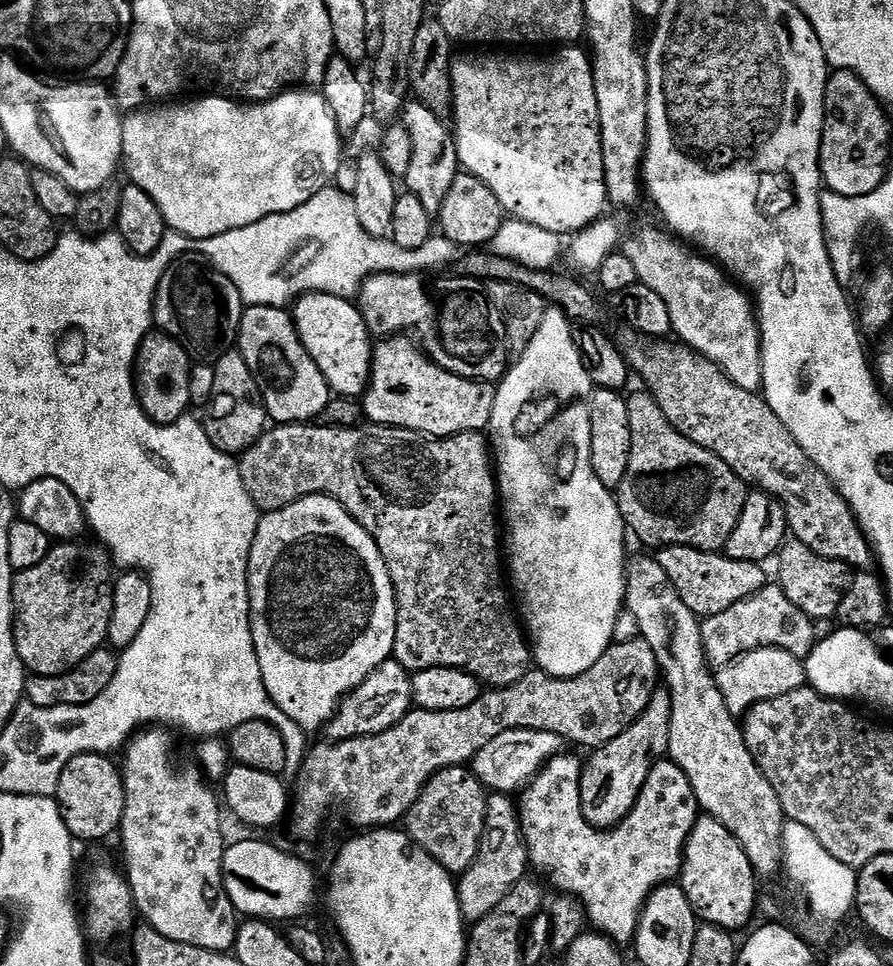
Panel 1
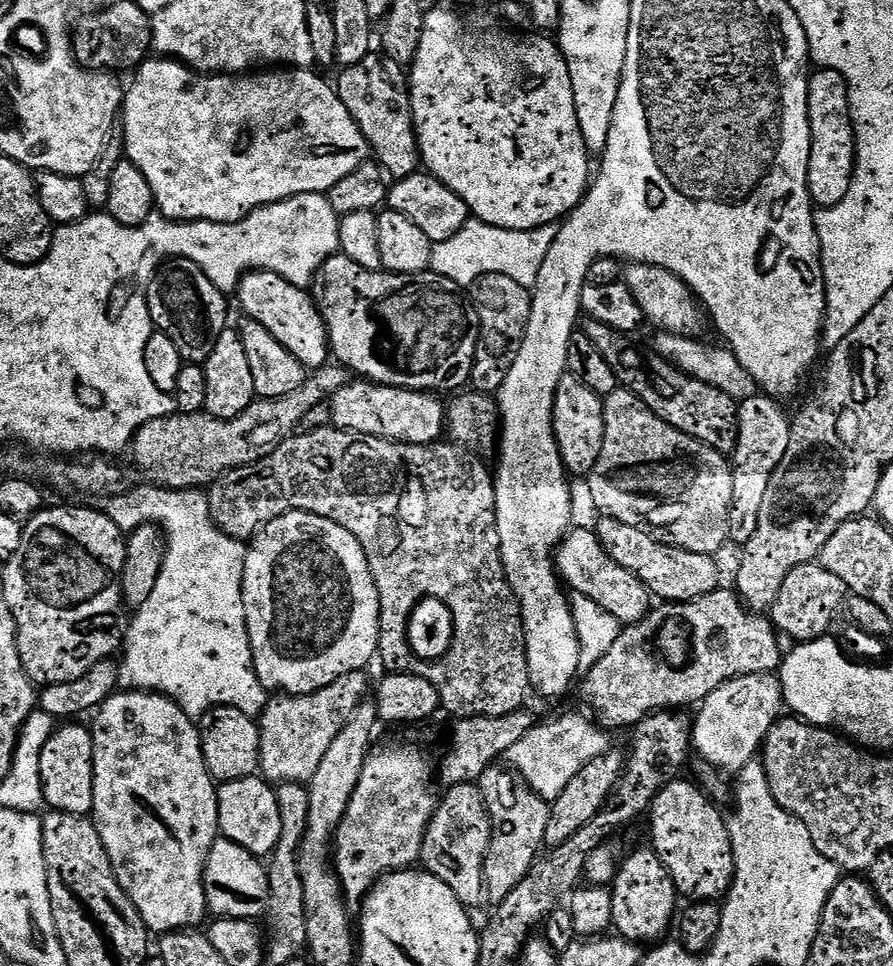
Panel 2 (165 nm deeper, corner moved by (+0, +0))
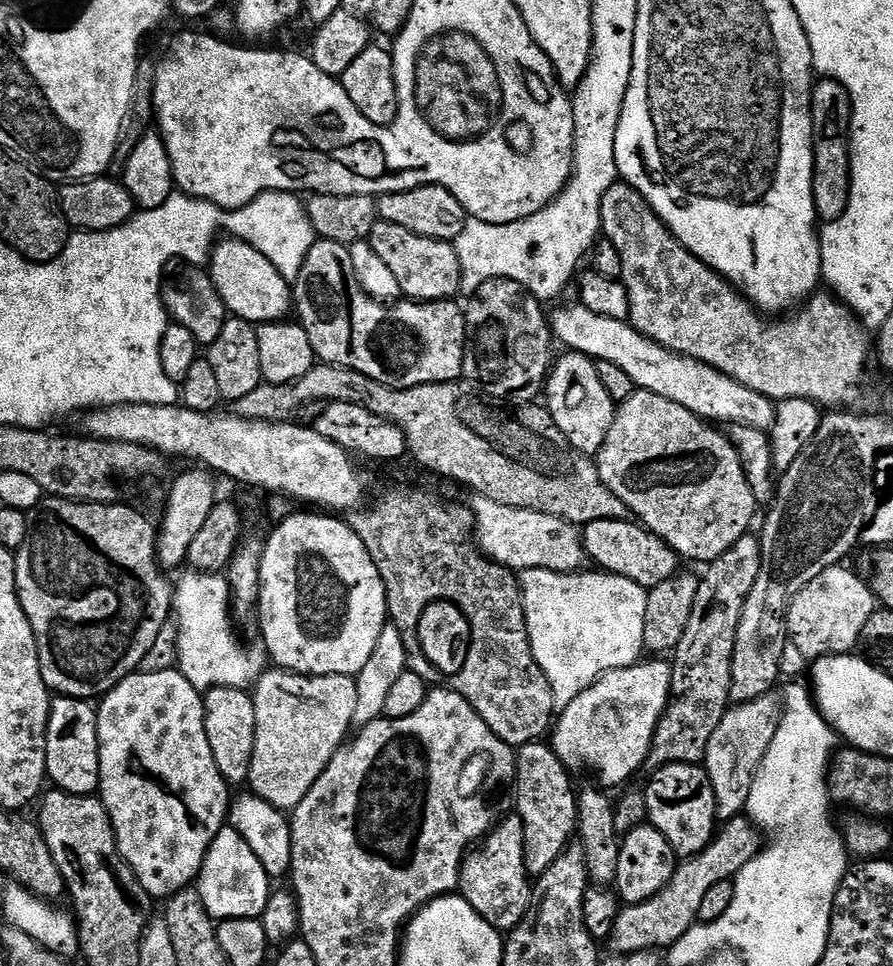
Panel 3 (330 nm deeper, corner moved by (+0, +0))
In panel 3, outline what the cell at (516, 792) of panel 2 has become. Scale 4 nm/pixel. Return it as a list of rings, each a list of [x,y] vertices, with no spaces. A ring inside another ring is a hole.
[[[535,742],[525,745],[519,749],[516,757],[516,787],[514,789],[514,808],[518,813],[521,822],[524,824],[524,861],[528,864],[529,873],[533,877],[538,878],[543,872],[557,860],[558,857],[564,853],[564,849],[568,847],[570,841],[573,839],[574,833],[578,828],[578,817],[576,814],[576,801],[578,799],[577,789],[572,789],[572,780],[570,777],[569,769],[565,768],[563,762],[556,757],[556,752],[552,747],[544,742]]]

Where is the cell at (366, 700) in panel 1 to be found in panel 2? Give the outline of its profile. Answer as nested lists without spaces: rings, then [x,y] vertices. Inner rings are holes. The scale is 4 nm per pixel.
[[[363,671],[351,672],[318,690],[305,696],[277,695],[269,699],[268,707],[259,717],[260,726],[260,772],[263,779],[279,786],[286,783],[304,784],[314,778],[314,770],[322,763],[322,758],[330,750],[330,744],[348,725],[348,720],[365,703],[368,692],[368,680]]]

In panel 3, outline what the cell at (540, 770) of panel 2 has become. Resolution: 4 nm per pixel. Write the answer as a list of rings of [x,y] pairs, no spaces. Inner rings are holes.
[[[652,658],[649,664],[644,663],[637,662],[629,669],[610,670],[606,675],[598,677],[586,691],[580,692],[571,702],[563,705],[564,713],[559,713],[550,732],[550,747],[554,749],[556,757],[563,762],[565,768],[575,770],[589,764],[594,771],[600,772],[601,778],[604,779],[603,787],[608,790],[612,790],[615,784],[626,783],[636,771],[644,768],[658,722],[668,708],[672,691],[671,663],[664,658]]]

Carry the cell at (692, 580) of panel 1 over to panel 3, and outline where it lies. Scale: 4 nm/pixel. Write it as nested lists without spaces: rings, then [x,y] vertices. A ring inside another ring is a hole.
[[[599,520],[583,525],[584,555],[592,560],[597,569],[612,573],[613,576],[630,578],[646,589],[652,589],[666,578],[676,575],[681,567],[681,557],[660,537],[649,532],[643,524],[626,520]]]

